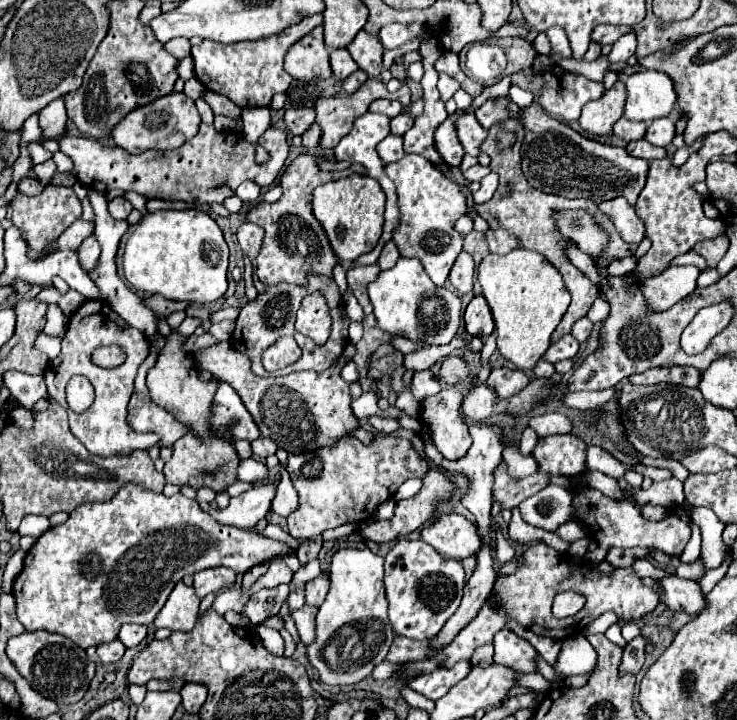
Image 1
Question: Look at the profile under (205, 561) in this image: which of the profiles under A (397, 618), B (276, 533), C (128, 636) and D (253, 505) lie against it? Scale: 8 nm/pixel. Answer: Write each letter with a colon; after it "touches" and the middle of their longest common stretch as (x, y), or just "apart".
A: apart
B: touches (278, 540)
C: touches (128, 623)
D: touches (227, 524)

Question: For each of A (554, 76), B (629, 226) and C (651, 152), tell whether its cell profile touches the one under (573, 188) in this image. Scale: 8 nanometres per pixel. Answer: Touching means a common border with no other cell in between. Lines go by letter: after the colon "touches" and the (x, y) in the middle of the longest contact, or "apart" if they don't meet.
A: touches (548, 113)
B: touches (619, 196)
C: touches (636, 156)

